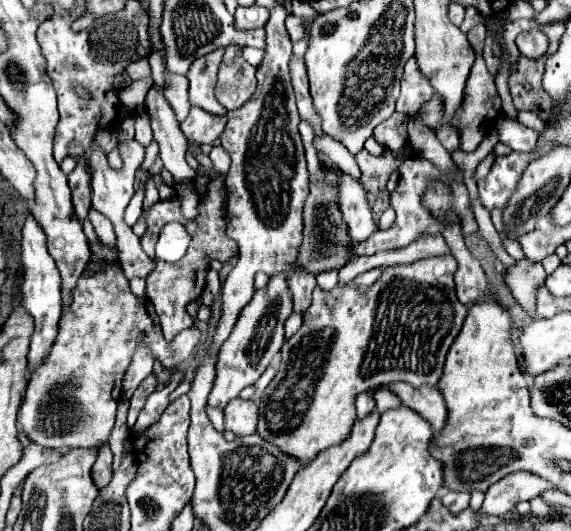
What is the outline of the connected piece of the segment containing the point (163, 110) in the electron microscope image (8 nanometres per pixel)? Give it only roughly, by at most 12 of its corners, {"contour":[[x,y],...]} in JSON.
{"contour":[[150,88],[144,106],[176,184],[194,182],[184,160],[186,136],[162,92]]}

